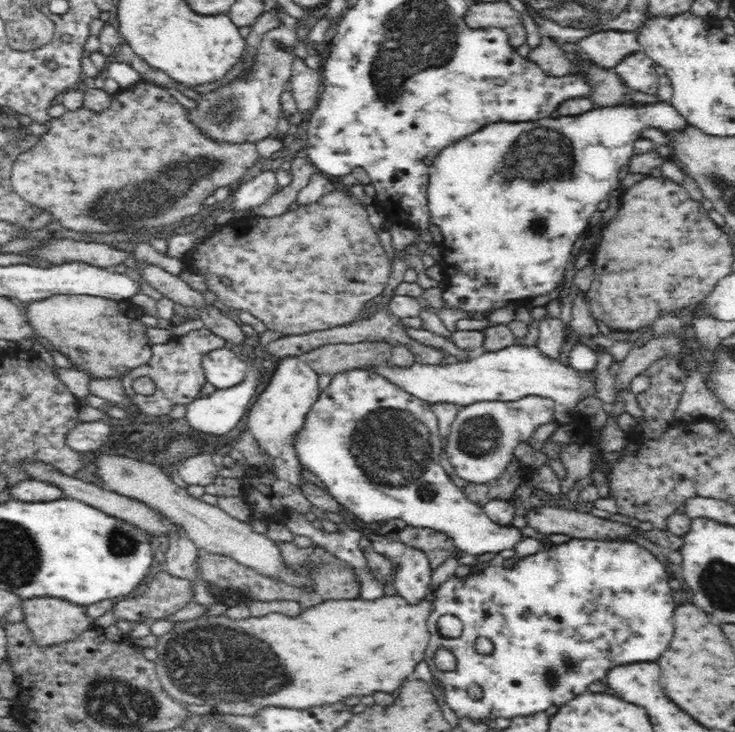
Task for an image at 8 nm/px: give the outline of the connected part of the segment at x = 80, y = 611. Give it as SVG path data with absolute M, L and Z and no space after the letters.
M56 597L24 599L23 616L33 638L46 646L75 639L93 622L86 606Z

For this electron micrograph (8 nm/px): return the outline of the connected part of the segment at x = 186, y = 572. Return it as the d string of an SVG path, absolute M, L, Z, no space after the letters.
M179 532L170 534L169 538L164 568L171 574L178 575L178 578L195 580L194 556L197 555L198 548Z

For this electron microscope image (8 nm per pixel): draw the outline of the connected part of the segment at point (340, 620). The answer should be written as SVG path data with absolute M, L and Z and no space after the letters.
M384 595L374 602L366 602L362 598L354 600L325 600L313 607L304 609L296 618L290 615L272 612L259 616L252 616L242 619L230 618L223 614L218 617L196 617L176 622L174 628L168 633L158 637L158 643L155 647L158 653L157 661L154 661L154 670L156 670L156 680L158 686L162 686L162 694L168 694L172 699L178 702L188 704L208 704L215 711L220 703L248 702L256 705L259 709L278 708L294 709L302 712L308 712L314 708L321 708L324 705L336 705L350 696L372 697L376 692L392 693L406 678L411 678L415 673L417 664L424 660L425 652L431 634L427 622L431 613L431 602L427 599L421 600L417 605L412 606L406 602L406 599L400 595Z

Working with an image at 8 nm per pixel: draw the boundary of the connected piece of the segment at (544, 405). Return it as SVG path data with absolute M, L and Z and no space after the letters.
M533 395L519 402L476 402L460 408L445 447L448 462L468 484L485 485L499 479L516 460L514 448L530 439L539 426L555 421L555 413L552 399Z

